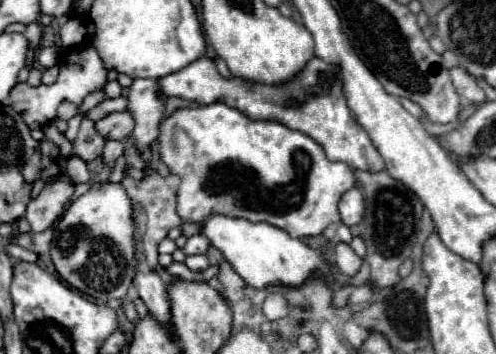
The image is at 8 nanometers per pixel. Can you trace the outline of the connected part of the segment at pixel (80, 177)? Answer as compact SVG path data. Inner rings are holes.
M71 156L67 160L67 174L74 184L90 182L87 163L77 156Z

